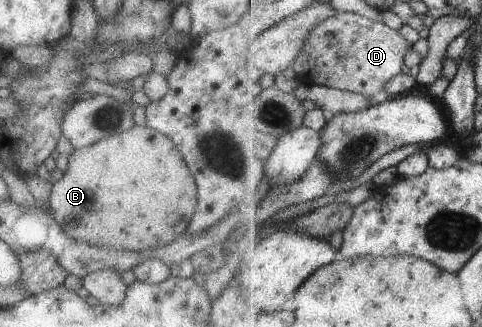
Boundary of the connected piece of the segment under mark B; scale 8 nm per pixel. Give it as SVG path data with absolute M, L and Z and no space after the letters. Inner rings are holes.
M143 126L74 149L62 179L52 182L49 208L58 227L73 240L122 251L142 251L174 241L184 232L195 212L194 180L174 144L162 134Z

